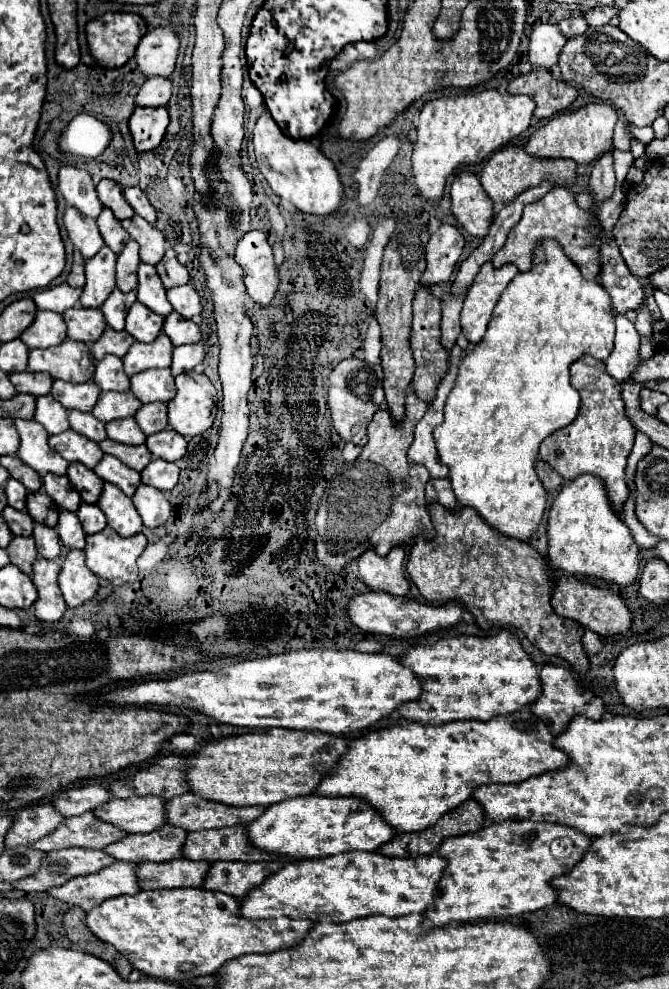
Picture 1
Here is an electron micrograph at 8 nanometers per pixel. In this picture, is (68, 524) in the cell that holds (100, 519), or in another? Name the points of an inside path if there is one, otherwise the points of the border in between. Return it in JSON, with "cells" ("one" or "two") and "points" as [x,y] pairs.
{"cells":"two","points":[[76,513],[76,516],[80,519],[82,528],[84,529],[84,532],[87,535]]}

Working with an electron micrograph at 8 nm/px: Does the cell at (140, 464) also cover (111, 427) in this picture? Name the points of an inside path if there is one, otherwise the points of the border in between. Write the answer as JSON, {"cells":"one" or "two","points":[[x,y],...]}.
{"cells":"two","points":[[107,439],[113,440],[114,442],[119,442],[120,444],[129,444],[132,446],[139,446],[145,444]]}

